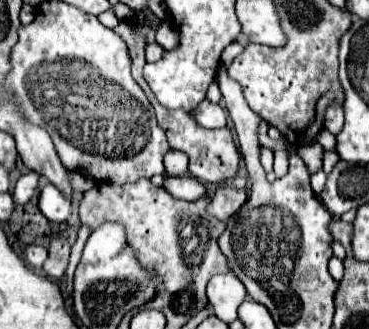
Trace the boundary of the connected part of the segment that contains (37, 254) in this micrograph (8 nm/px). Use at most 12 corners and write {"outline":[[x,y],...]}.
{"outline":[[40,245],[26,249],[26,259],[34,269],[42,269],[48,249]]}

